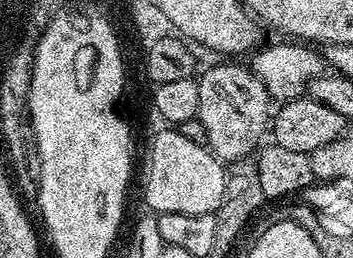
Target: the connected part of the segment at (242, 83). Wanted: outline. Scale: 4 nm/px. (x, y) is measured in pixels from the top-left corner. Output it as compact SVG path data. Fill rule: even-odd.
M227 60L224 66L211 66L198 75L199 112L198 120L205 124L205 143L208 150L224 164L236 162L256 153L257 147L264 141L263 133L269 130L269 115L273 110L273 100L267 94L265 84L246 65L234 66L234 61Z

